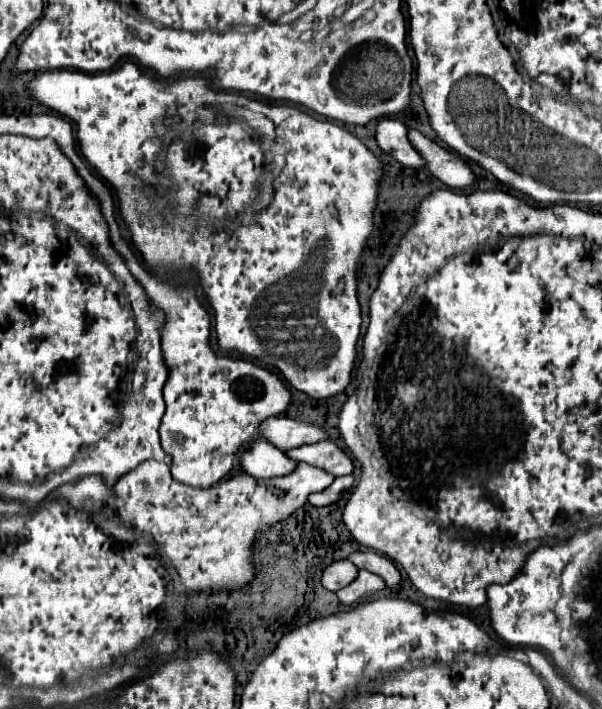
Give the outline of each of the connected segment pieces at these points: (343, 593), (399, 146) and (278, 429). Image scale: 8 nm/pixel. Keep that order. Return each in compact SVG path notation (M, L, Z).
M360 570L358 578L350 586L338 590L336 594L338 594L338 598L340 598L340 602L344 606L354 606L354 604L362 602L368 594L380 592L384 588L386 588L386 584L384 584L384 580L380 576L376 576L376 574L368 572L368 570Z
M384 118L376 126L376 142L378 146L394 156L400 164L416 170L426 170L426 162L418 152L414 152L414 146L408 140L408 128L400 120Z
M286 416L268 418L258 428L260 438L278 446L280 450L292 450L302 444L314 444L328 438L328 432L316 424L304 424L300 420L290 420Z

